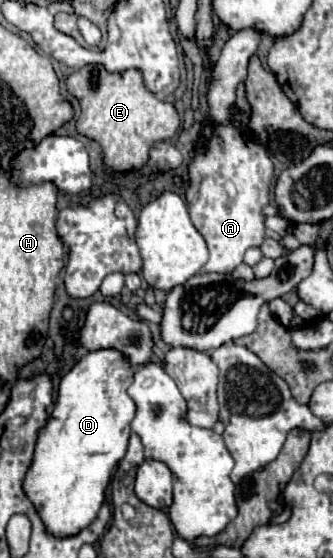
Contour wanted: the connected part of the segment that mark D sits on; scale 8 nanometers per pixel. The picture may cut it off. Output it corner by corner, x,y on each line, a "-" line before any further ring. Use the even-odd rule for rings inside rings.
95,350
87,352
59,382
55,408
47,418
47,424
39,430
35,452
23,480
23,492
35,504
47,532
51,536
75,536
83,528
91,526
99,508
105,502
105,488
111,480
113,470
125,456
129,440
129,424
135,416
135,402
129,398
127,388
133,382
133,370
127,358
117,350

